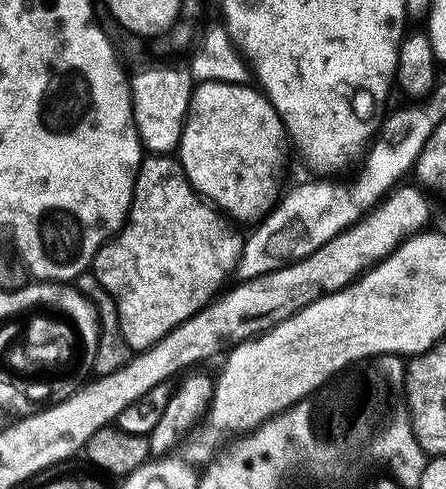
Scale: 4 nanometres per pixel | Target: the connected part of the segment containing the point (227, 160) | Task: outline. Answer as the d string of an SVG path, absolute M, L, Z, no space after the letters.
M197 82L192 88L192 100L188 106L188 115L184 119L184 128L182 129L182 137L180 138L178 148L179 161L183 165L186 177L189 183L192 184L196 194L207 200L211 206L227 216L229 220L237 221L236 219L241 219L244 223L252 223L255 219L257 221L263 220L276 207L278 200L281 198L282 188L280 189L280 178L284 175L284 143L286 147L284 122L278 117L274 105L263 91L255 86L252 86L253 88L250 86L252 85L245 85L243 83Z

